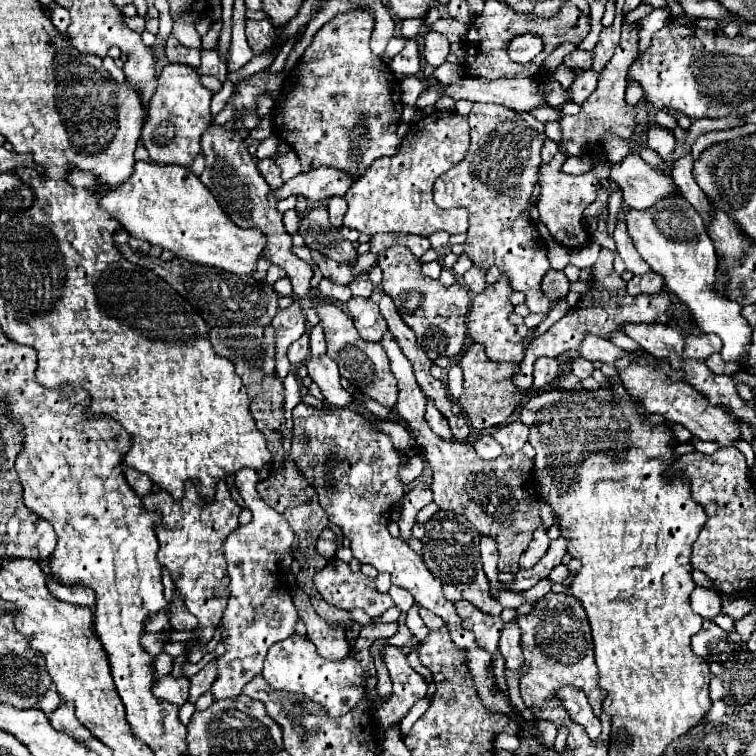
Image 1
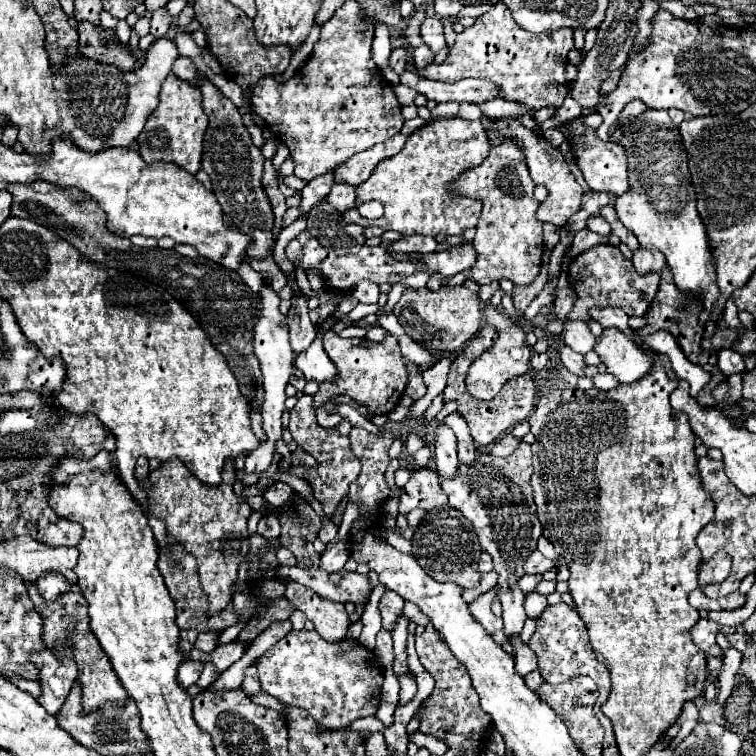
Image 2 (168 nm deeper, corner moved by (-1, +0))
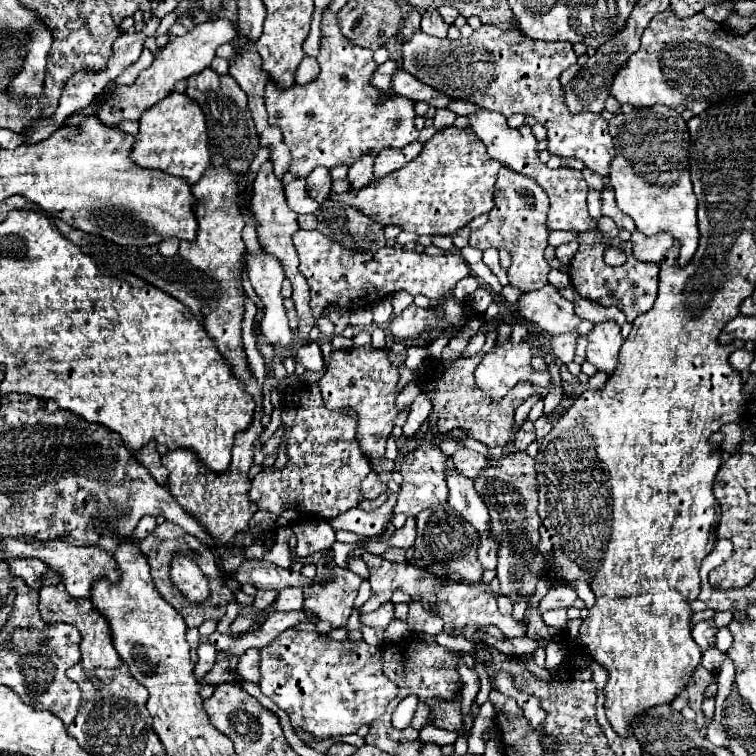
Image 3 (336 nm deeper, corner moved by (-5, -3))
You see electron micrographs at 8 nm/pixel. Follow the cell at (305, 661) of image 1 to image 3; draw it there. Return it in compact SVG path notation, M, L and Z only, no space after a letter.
M297 629L283 631L261 651L259 687L289 715L295 729L321 739L355 733L361 725L379 719L399 691L383 673L379 647L371 647L363 639L333 641Z

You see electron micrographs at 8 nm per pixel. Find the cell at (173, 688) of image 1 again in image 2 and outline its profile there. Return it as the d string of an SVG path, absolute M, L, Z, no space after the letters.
M193 660L183 662L183 666L179 668L179 684L183 688L189 688L191 684L195 684L199 680L201 670L203 670L203 662L193 662Z

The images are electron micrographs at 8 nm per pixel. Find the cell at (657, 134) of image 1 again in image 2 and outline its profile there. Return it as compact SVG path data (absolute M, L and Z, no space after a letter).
M647 108L641 116L631 120L631 124L621 126L623 138L619 144L627 152L627 162L629 162L629 172L631 180L627 194L621 194L615 198L615 210L619 220L629 228L641 246L655 246L661 250L667 258L667 264L673 272L673 280L679 286L679 290L693 292L701 302L703 302L703 312L701 312L701 322L707 320L707 312L719 298L719 290L715 286L715 274L713 274L713 256L707 246L707 234L703 232L703 222L697 214L695 208L695 188L691 186L691 176L687 168L687 154L683 148L683 138L679 134L679 128L671 122L667 110L653 110Z

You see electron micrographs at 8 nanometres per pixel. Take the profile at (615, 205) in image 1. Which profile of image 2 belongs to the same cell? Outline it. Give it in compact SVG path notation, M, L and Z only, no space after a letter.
M584 228L575 234L569 249L569 256L571 258L575 258L575 256L578 256L585 250L588 250L597 244L603 244L601 242L602 240L600 241L599 235L594 234L587 228Z

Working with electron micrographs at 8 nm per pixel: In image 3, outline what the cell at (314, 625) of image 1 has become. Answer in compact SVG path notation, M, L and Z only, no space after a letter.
M321 561L317 565L327 565L327 581L313 583L311 587L303 589L303 607L309 609L319 621L331 623L333 629L345 627L353 611L353 601L357 597L361 577L349 569L337 567L335 561Z

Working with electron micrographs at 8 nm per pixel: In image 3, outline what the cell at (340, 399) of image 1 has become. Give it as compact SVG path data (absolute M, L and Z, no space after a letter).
M309 343L309 345L299 347L295 353L295 361L299 365L303 365L307 371L323 371L325 369L323 353L321 353L321 347L317 343Z

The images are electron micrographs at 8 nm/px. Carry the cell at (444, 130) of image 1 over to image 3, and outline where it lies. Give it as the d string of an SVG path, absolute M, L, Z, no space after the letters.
M455 125L437 131L425 145L419 157L415 157L405 167L389 173L387 177L371 181L367 187L359 191L347 191L333 195L333 199L351 205L371 217L381 225L399 225L403 231L411 231L417 235L453 235L455 231L469 225L475 217L489 213L493 209L493 187L497 179L497 171L501 163L487 155L483 141L471 131L471 127L457 129Z

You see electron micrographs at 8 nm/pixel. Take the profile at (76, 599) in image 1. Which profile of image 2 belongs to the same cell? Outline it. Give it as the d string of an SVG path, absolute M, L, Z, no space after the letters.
M47 572L45 576L33 580L39 588L39 594L45 598L45 600L55 600L59 594L67 592L67 590L73 590L71 586L67 586L67 580L63 578L63 574L55 574L55 572Z

